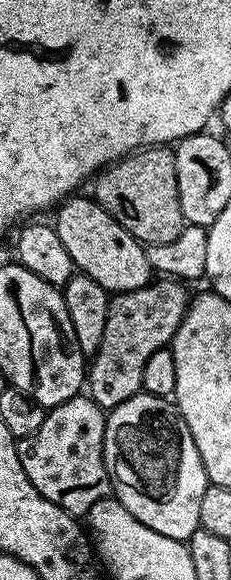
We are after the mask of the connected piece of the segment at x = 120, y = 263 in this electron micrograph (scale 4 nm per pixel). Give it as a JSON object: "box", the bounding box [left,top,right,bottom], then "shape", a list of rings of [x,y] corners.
{"box":[53,195,153,295],"shape":[[[72,195],[62,202],[54,210],[56,213],[53,218],[57,235],[61,235],[61,243],[65,243],[65,248],[69,251],[76,270],[89,275],[89,279],[94,279],[96,283],[101,283],[101,287],[105,287],[111,295],[137,291],[141,287],[150,285],[153,280],[153,270],[143,244],[133,235],[129,235],[129,231],[125,231],[125,227],[121,227],[117,219],[113,219],[113,215],[109,215],[109,211],[105,211],[90,196],[79,196]]]}

